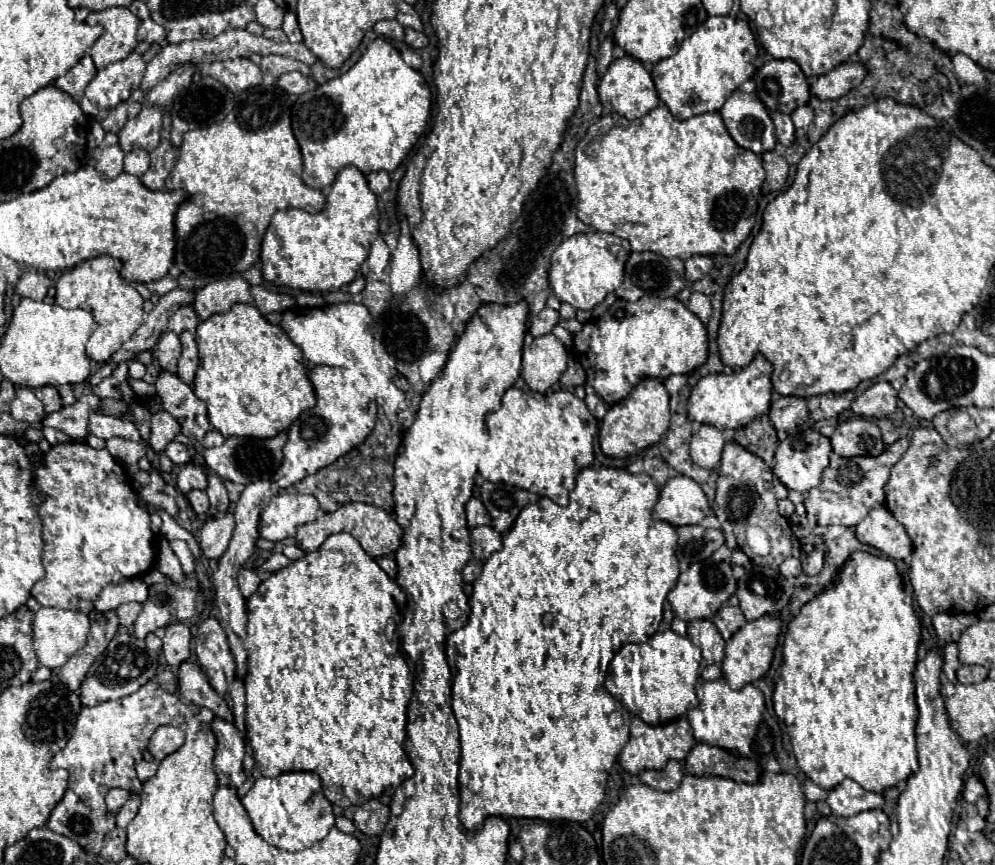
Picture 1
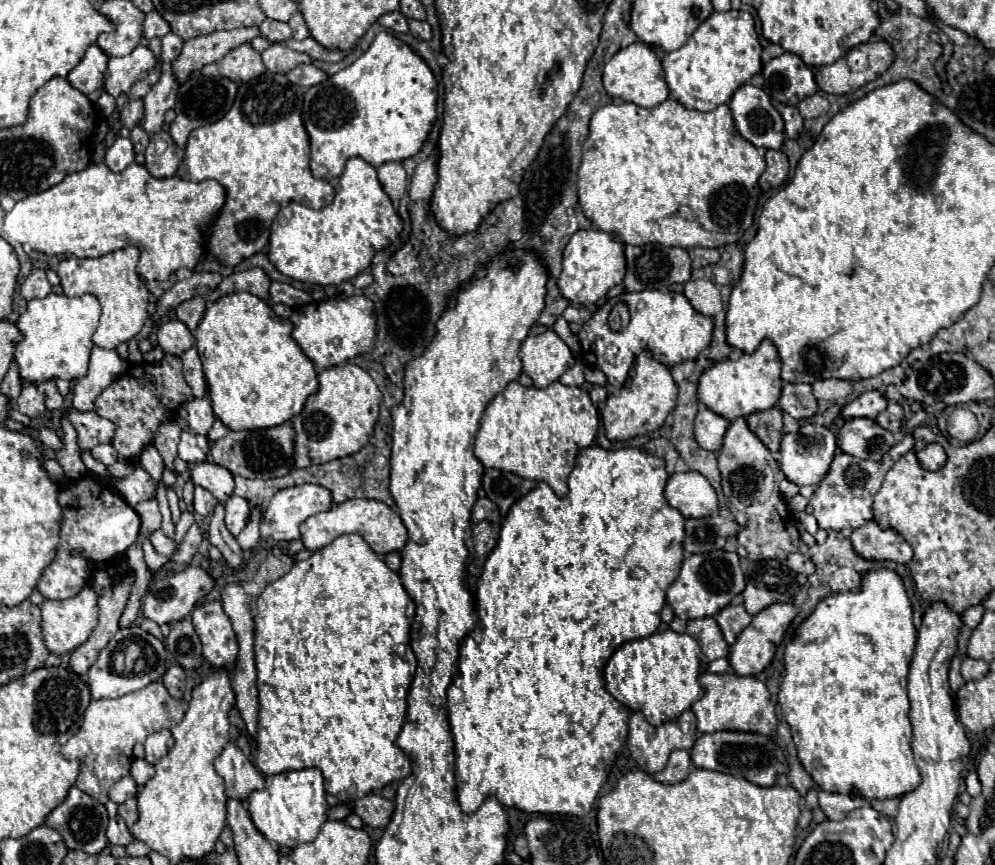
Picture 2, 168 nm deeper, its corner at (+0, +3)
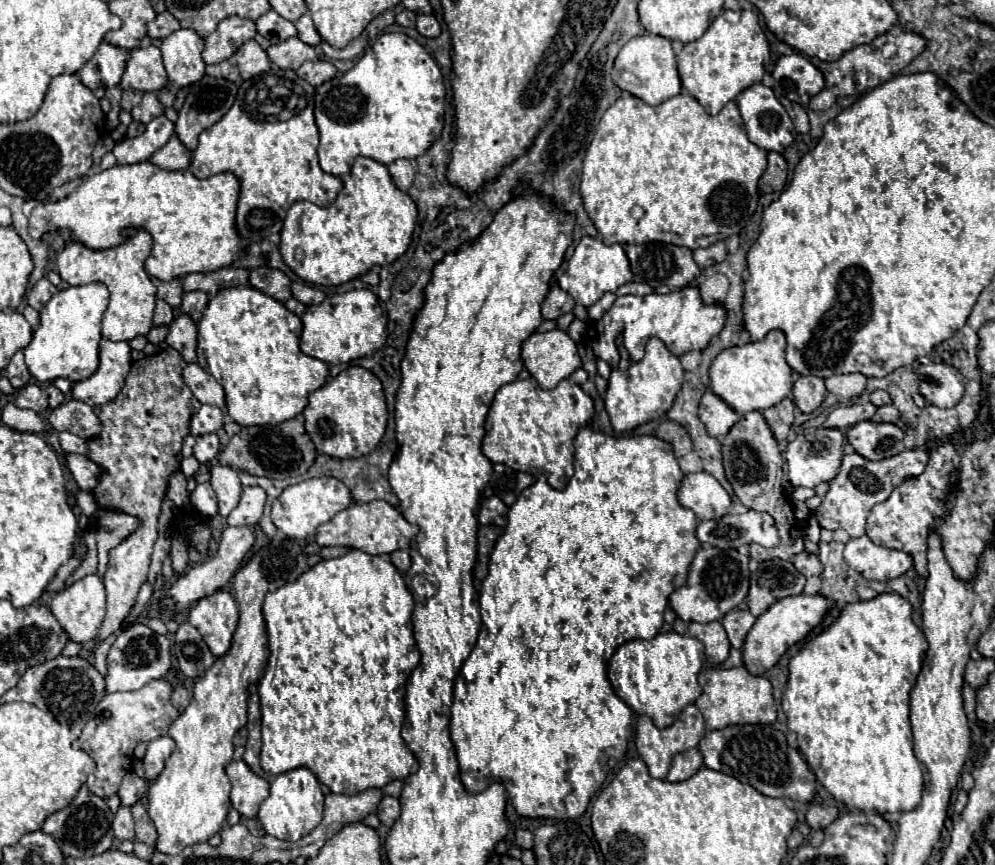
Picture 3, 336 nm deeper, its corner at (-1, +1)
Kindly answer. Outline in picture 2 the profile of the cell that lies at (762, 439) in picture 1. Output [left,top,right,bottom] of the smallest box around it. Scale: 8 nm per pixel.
[746,406,782,456]

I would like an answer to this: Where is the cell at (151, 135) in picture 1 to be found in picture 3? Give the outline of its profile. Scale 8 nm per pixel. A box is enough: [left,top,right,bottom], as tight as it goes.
[157,30,205,108]

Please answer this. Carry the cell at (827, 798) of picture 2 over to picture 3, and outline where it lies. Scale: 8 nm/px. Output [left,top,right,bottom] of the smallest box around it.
[805,802,839,830]

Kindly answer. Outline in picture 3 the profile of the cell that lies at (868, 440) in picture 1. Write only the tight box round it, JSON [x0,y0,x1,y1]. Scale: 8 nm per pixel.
[847,420,905,460]

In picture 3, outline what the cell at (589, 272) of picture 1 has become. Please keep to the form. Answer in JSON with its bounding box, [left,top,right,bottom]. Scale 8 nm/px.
[559,236,633,306]

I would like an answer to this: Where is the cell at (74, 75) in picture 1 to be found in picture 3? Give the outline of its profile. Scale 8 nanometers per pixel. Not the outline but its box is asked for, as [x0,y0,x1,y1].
[79,42,129,90]

